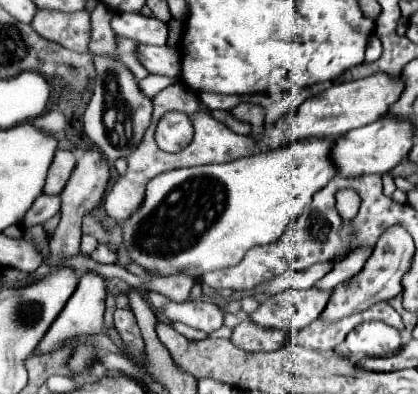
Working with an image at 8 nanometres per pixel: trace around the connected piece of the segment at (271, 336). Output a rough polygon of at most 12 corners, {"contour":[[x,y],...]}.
{"contour":[[250,318],[234,328],[232,342],[248,352],[278,350],[290,330],[264,328]]}

